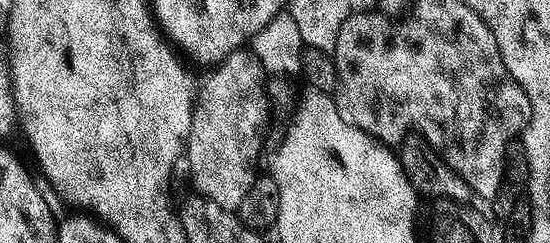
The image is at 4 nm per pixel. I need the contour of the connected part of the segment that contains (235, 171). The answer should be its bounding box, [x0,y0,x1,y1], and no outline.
[185,48,269,212]

